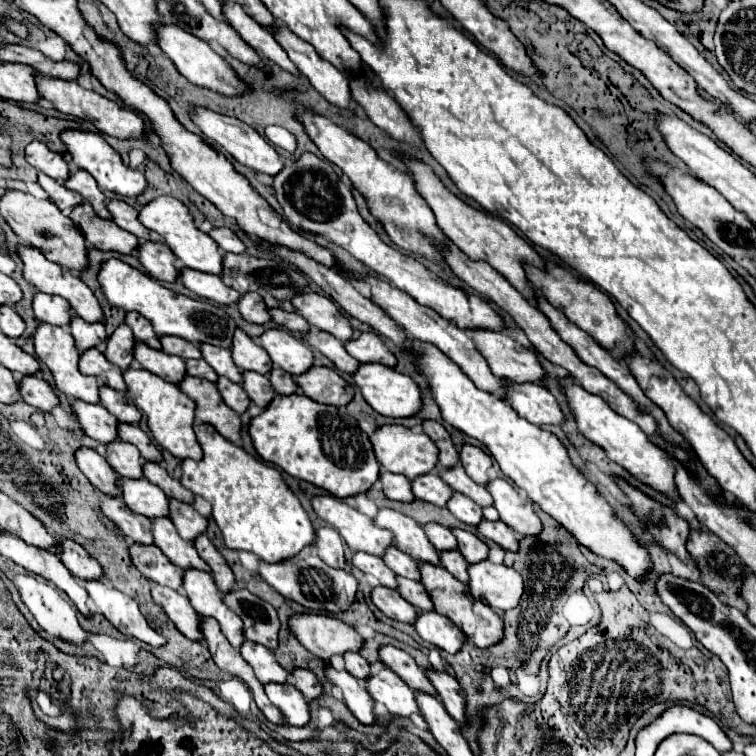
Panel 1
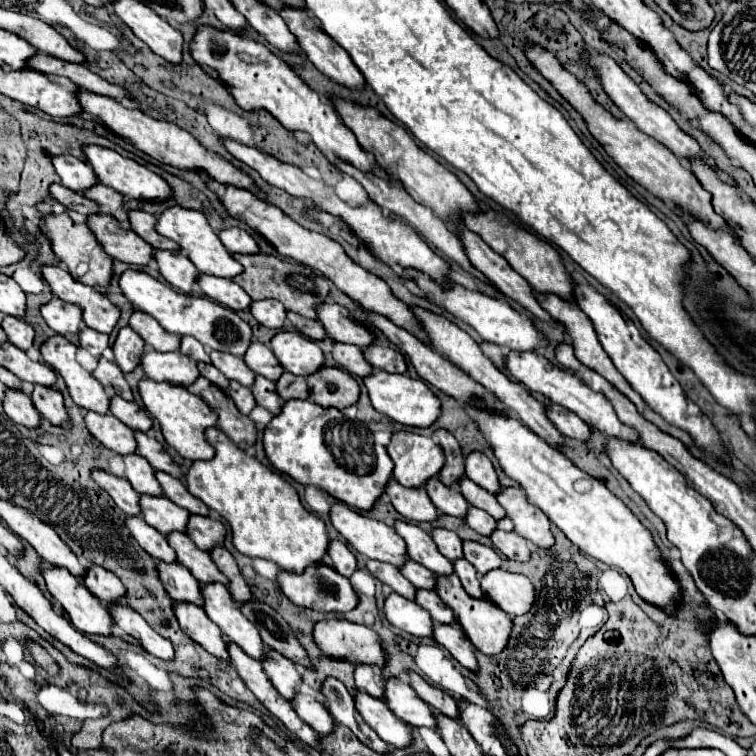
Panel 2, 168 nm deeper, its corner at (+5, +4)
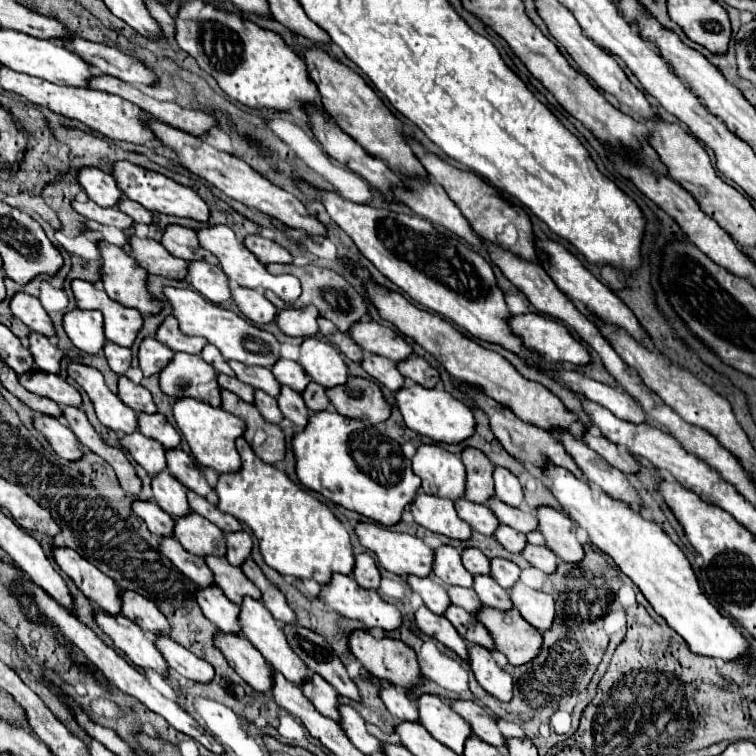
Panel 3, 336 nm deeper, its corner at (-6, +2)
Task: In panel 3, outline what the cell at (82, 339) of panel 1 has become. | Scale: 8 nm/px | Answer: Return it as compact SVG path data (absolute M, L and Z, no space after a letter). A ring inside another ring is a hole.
M107 342L107 346L103 348L103 354L105 354L111 370L115 374L119 374L119 376L125 376L125 372L131 366L131 350L129 348L115 346L113 342Z

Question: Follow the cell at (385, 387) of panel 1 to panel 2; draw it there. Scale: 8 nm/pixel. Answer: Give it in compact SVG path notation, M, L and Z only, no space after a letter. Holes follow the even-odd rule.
M378 370L378 372L372 372L370 376L364 376L364 384L368 388L372 406L380 414L386 414L388 418L392 418L394 422L426 428L440 414L440 400L434 396L434 392L428 388L428 384L424 380L410 378L408 374L390 374L390 372Z

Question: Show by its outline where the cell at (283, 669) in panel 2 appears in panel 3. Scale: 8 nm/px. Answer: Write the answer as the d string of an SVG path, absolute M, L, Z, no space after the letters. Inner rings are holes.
M313 674L309 682L305 682L301 686L301 690L307 694L307 698L311 698L313 706L327 714L327 718L335 720L335 722L341 722L341 714L339 714L339 694L319 676L319 674Z

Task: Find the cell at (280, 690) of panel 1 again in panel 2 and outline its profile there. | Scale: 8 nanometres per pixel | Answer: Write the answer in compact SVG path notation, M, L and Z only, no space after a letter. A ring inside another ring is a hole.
M296 694L292 700L290 700L294 712L312 728L316 730L320 736L332 732L332 726L334 726L334 720L332 716L328 714L328 710L324 708L322 700L316 700L314 696L306 696L306 694Z

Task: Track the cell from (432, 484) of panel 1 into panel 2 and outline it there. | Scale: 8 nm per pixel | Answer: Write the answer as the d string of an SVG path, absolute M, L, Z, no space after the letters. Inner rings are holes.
M434 476L434 478L426 480L424 490L428 492L432 504L440 512L450 514L450 516L458 516L458 518L464 516L464 508L468 508L468 502L464 500L464 496L460 496L460 490L456 486L446 486Z

